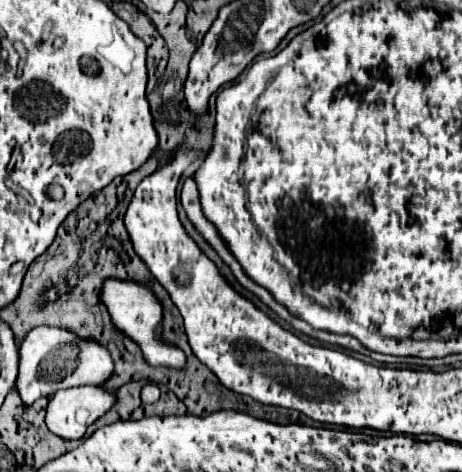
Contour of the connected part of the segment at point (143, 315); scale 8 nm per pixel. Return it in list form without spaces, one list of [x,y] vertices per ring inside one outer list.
[[[106,281],[104,289],[102,289],[102,301],[106,303],[106,307],[110,309],[114,327],[122,333],[126,333],[130,339],[138,341],[146,361],[150,365],[170,365],[170,367],[182,367],[184,365],[184,353],[180,349],[176,349],[174,345],[162,343],[160,335],[158,335],[158,327],[162,321],[162,305],[160,301],[156,301],[156,297],[152,295],[152,291],[142,285],[142,283],[134,283],[134,281]]]

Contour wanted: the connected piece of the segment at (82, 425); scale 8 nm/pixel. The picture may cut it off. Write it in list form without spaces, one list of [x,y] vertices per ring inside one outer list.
[[[82,385],[82,387],[70,387],[64,391],[58,391],[50,405],[48,405],[48,413],[46,413],[46,425],[48,429],[66,439],[66,441],[78,441],[82,439],[84,431],[88,425],[92,425],[96,419],[100,419],[104,413],[108,413],[112,409],[112,405],[116,403],[116,391],[108,391],[100,385]]]

